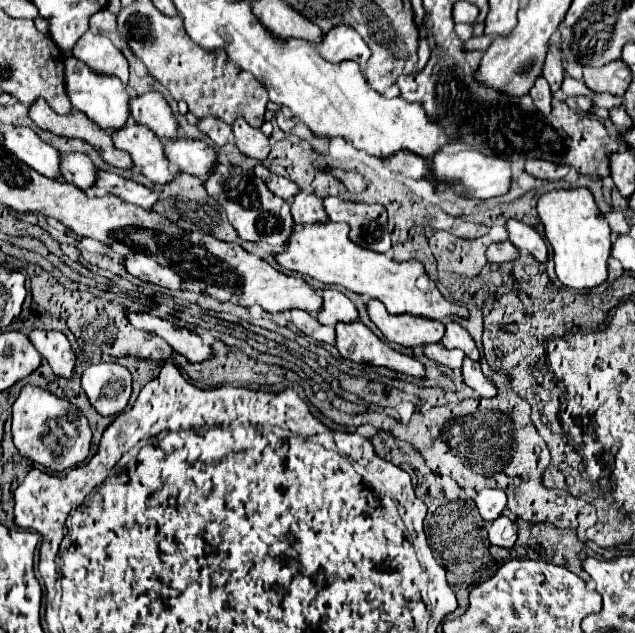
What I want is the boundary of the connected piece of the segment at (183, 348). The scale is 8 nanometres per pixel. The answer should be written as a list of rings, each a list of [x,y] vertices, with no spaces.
[[[125,312],[125,314],[127,314],[127,320],[137,330],[145,330],[145,332],[153,332],[153,334],[161,336],[175,352],[183,354],[187,360],[203,362],[203,360],[213,356],[211,348],[195,332],[179,328],[169,320],[155,318],[151,314],[147,314],[147,312]]]

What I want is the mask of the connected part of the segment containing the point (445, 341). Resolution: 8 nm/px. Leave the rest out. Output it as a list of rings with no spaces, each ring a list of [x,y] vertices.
[[[449,322],[445,324],[445,334],[441,338],[441,344],[445,348],[459,348],[463,350],[471,360],[479,360],[479,350],[475,346],[475,340],[471,338],[471,334],[459,326],[457,322]]]

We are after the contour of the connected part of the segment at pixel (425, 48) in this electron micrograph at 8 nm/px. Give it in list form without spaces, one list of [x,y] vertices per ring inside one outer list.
[[[419,39],[419,48],[417,54],[418,62],[415,71],[419,72],[425,67],[431,54],[430,46],[427,39]]]

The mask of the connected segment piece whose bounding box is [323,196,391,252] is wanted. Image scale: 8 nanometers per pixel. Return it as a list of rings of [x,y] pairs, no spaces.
[[[323,198],[325,212],[331,222],[349,224],[349,238],[373,252],[387,252],[391,238],[387,232],[387,210],[381,204],[357,204],[341,198]]]

